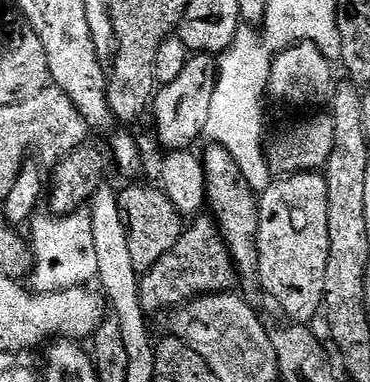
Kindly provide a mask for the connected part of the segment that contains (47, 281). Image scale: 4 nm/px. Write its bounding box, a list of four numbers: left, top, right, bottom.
[28,210,98,295]

